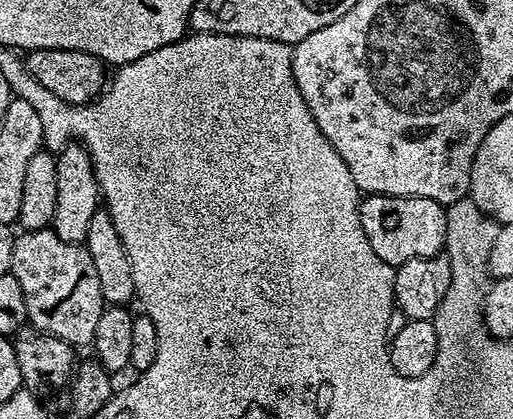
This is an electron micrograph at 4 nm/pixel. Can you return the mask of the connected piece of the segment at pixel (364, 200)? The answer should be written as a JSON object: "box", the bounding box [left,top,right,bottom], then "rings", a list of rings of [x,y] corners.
{"box":[359,194,447,268],"rings":[[[364,194],[359,201],[361,229],[373,245],[373,253],[392,268],[422,255],[437,255],[447,242],[447,213],[444,204],[425,197],[397,197],[396,195]]]}

